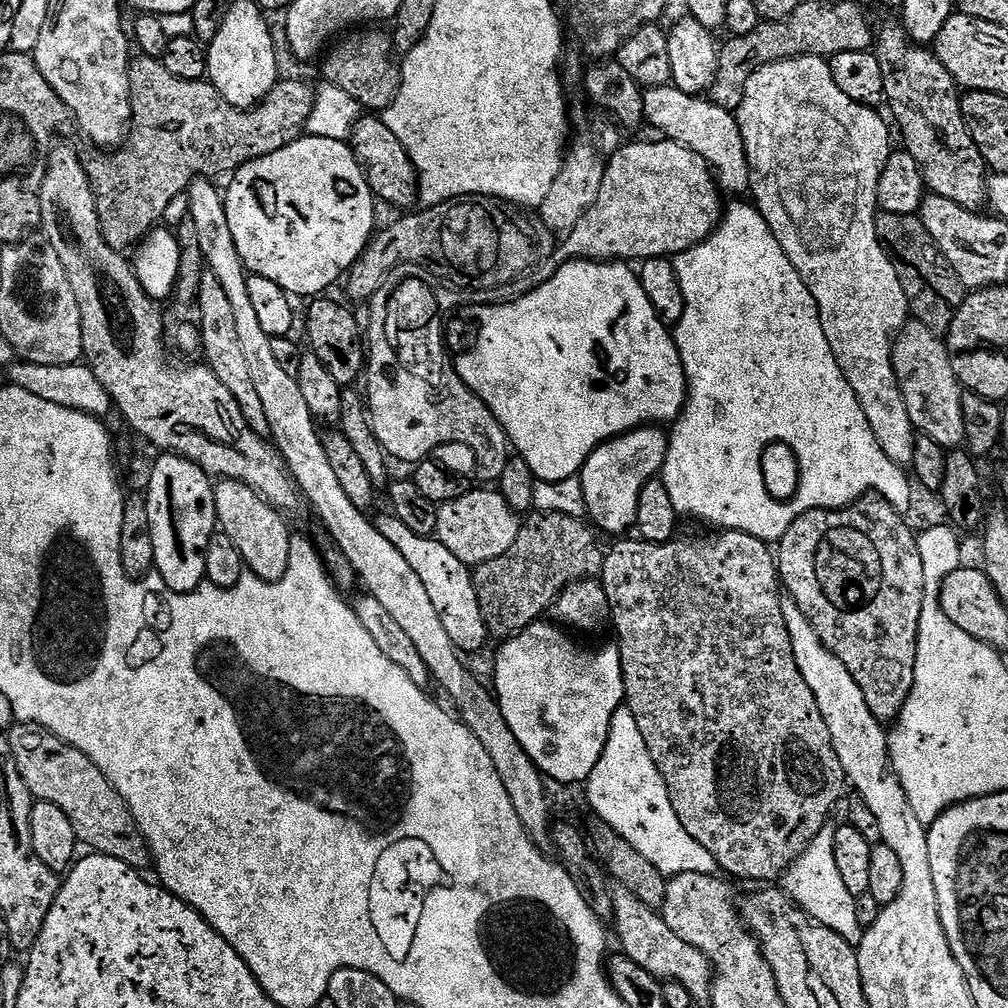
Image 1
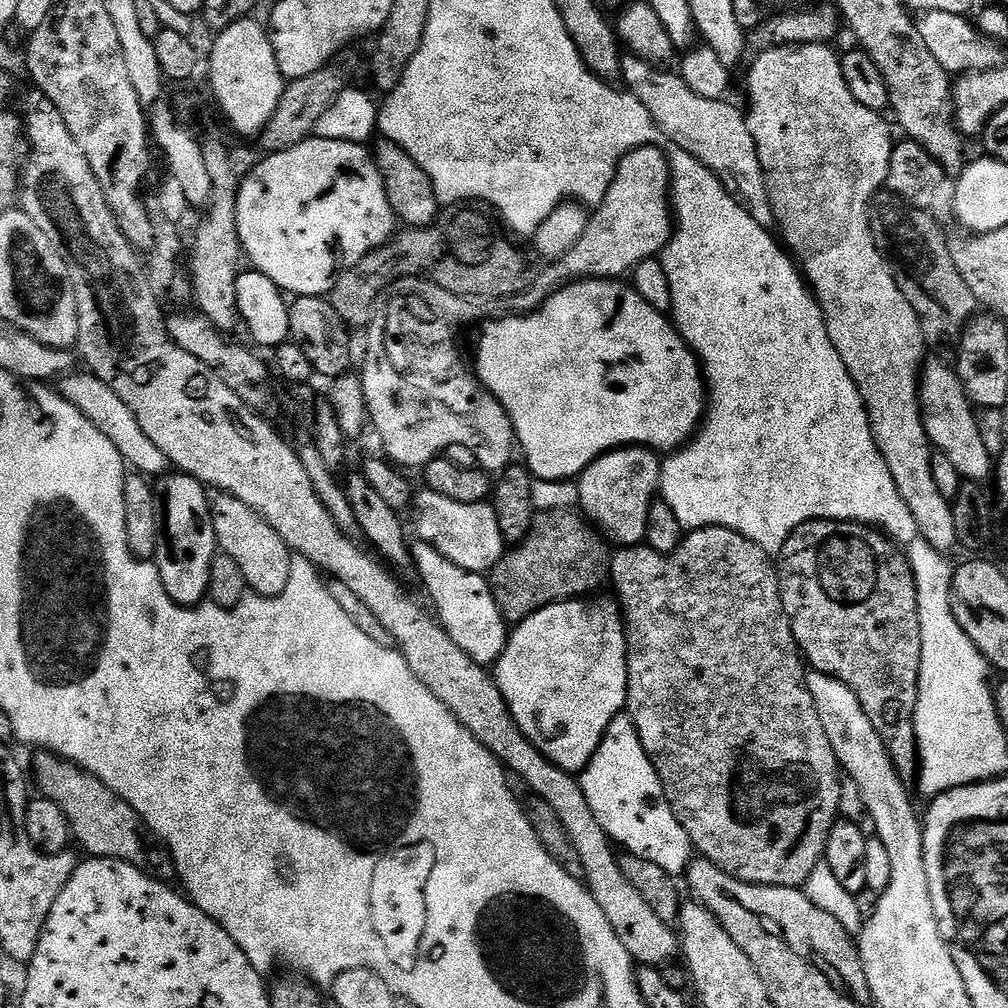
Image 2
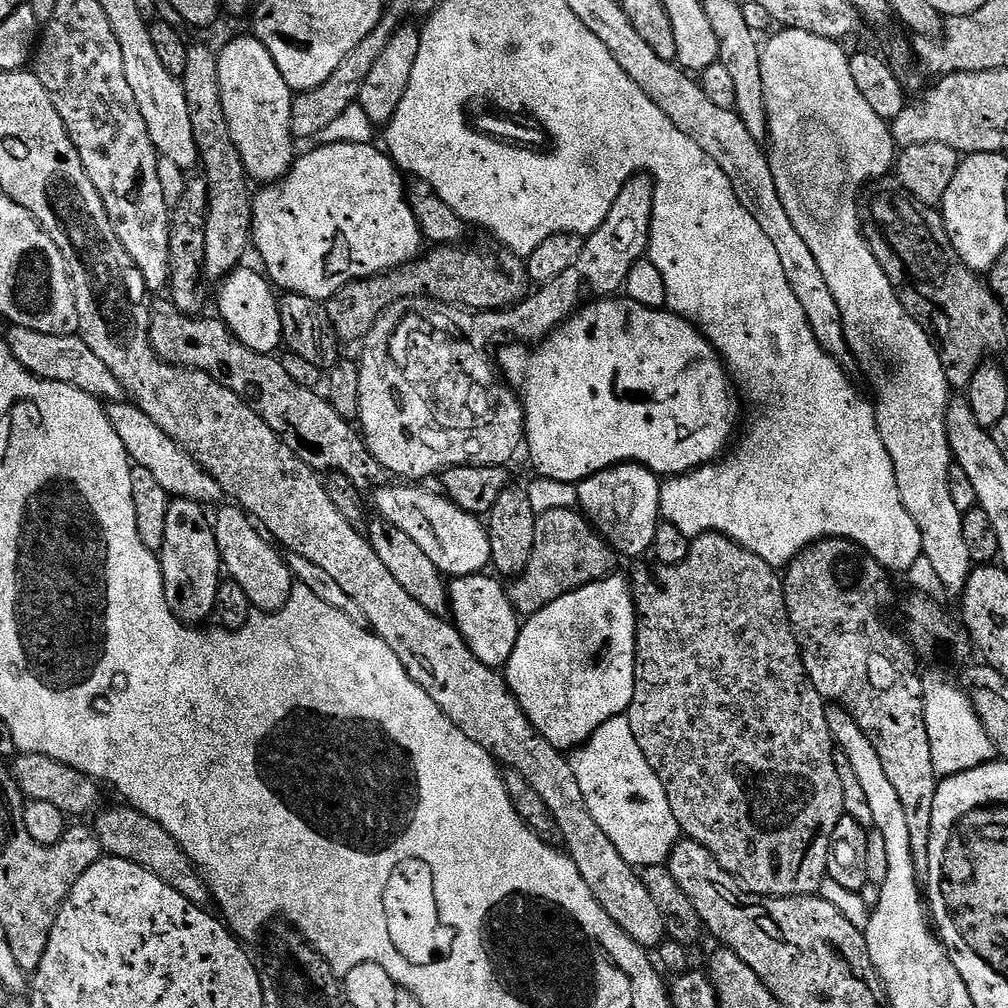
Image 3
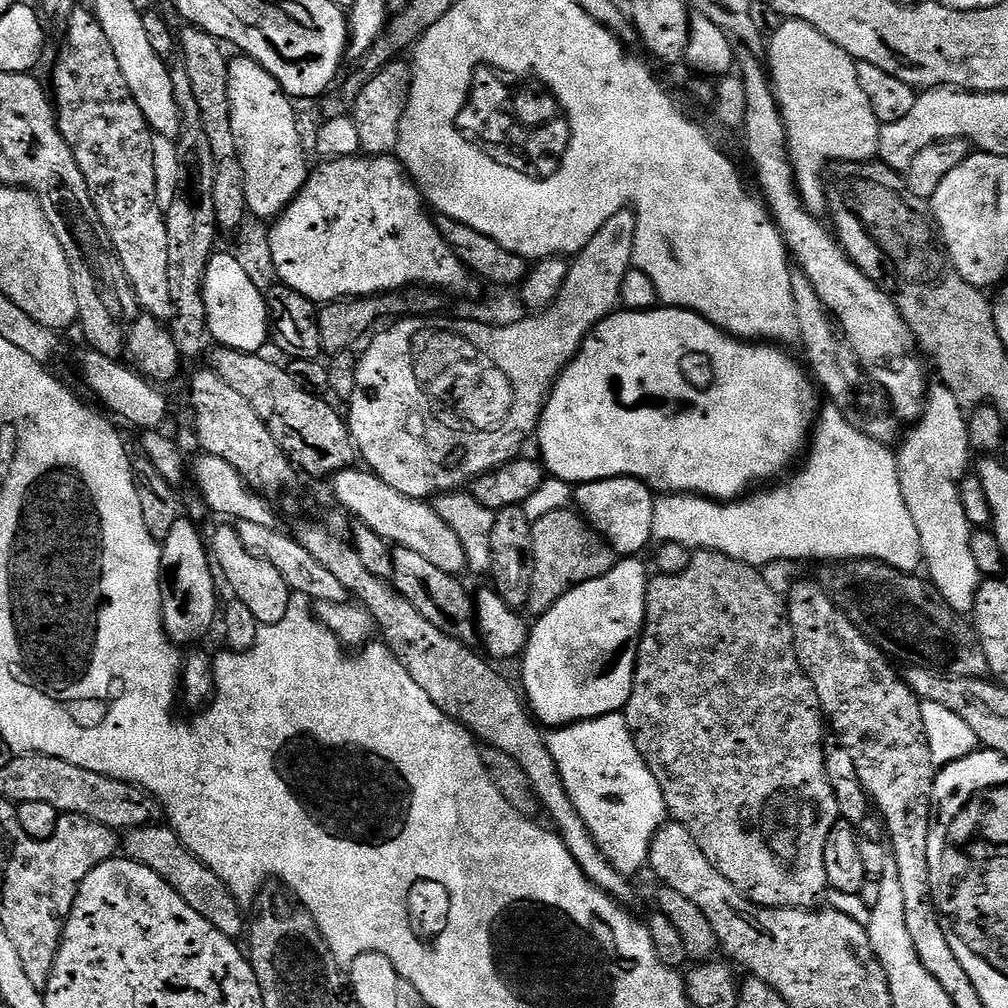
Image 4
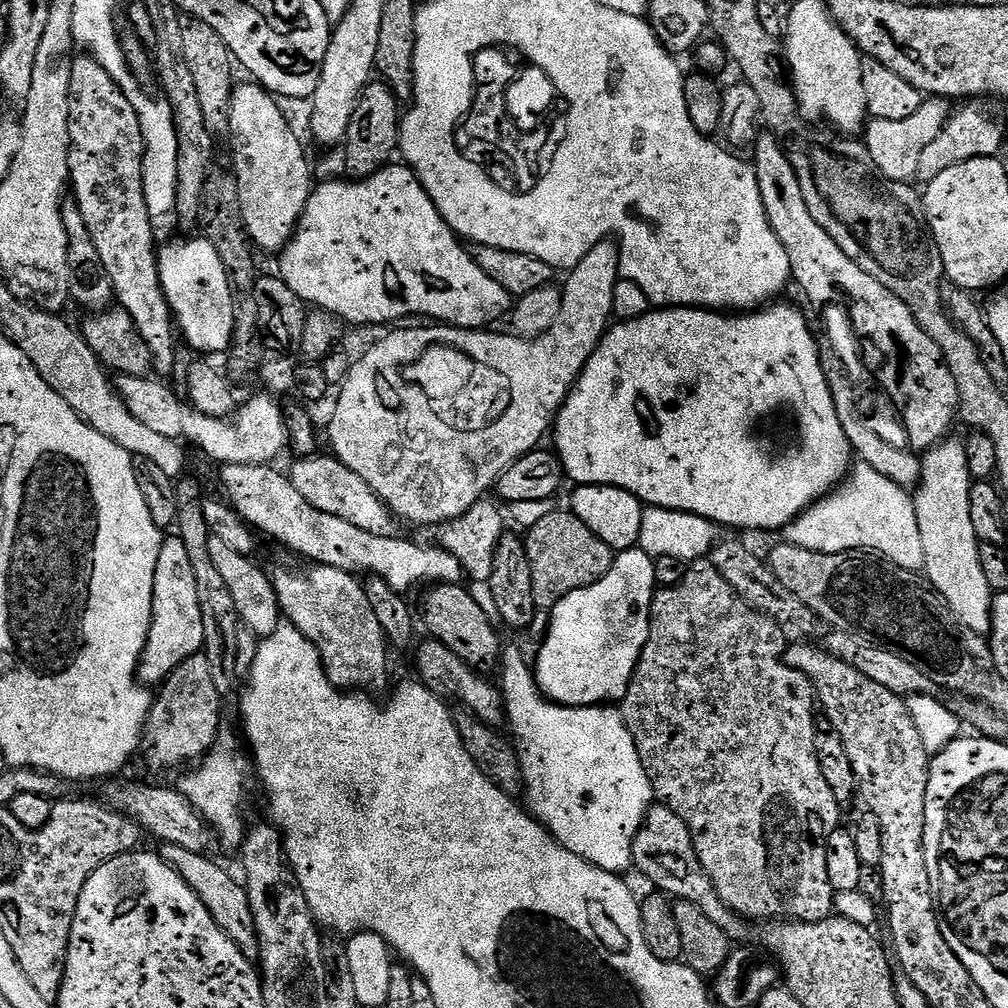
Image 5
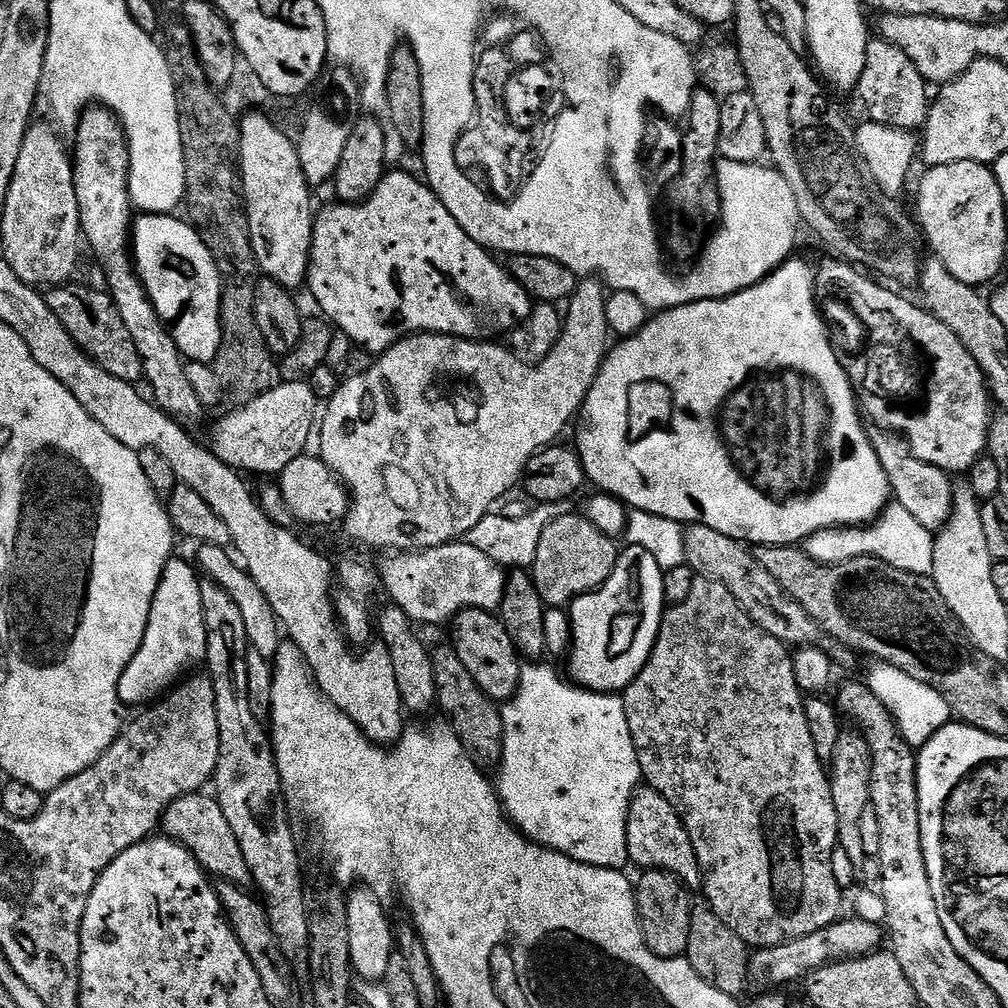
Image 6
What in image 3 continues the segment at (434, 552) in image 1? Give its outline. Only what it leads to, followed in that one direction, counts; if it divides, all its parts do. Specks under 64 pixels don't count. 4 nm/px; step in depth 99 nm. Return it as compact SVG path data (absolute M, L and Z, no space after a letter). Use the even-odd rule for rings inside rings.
M483 575L457 576L448 585L448 602L450 616L462 638L470 646L474 658L483 664L493 666L507 665L510 654L518 642L518 634L522 627L515 608L505 607L503 603L492 604L484 612L484 579ZM504 608L505 609L504 609ZM484 616L488 620L496 620L484 628ZM517 620L517 621L516 621ZM492 640L492 641L491 641Z

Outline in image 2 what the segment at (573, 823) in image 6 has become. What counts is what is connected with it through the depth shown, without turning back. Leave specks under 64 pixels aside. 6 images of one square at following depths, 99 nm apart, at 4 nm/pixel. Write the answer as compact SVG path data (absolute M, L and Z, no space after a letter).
M621 714L610 722L598 750L588 767L579 777L582 790L586 794L586 802L590 802L590 810L594 810L594 818L606 830L606 834L625 853L646 858L646 862L654 862L654 866L662 866L672 877L676 878L687 873L689 864L694 859L694 849L686 830L674 818L674 810L670 810L670 802L666 802L666 794L642 742L638 738L638 730L631 716Z

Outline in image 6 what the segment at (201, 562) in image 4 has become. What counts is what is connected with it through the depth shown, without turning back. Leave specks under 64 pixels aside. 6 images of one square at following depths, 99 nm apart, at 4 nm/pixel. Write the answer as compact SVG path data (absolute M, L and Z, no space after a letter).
M173 558L166 562L162 570L162 578L152 599L150 618L144 628L140 649L136 651L118 682L121 705L151 705L157 698L163 697L181 677L191 673L195 664L205 663L208 639L202 614L201 577L197 569L189 564L179 558Z

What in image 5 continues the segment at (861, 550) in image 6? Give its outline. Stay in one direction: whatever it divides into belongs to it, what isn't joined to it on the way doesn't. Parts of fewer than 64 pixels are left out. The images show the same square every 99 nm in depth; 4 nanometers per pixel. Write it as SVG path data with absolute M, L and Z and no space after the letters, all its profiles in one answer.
M863 462L857 463L849 471L846 479L823 500L817 500L799 518L783 529L783 539L794 546L819 552L855 552L871 550L886 560L892 560L911 572L920 572L924 566L922 534L918 530L918 514L915 499L910 497L909 489L903 488L878 470Z

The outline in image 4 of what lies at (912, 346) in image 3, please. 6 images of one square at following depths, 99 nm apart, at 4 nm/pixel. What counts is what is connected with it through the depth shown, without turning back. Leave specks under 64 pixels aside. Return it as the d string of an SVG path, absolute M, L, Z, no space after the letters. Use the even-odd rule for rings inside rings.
M785 19L781 28L771 33L769 40L772 41L768 44L768 58L766 57L766 64L770 69L772 92L776 96L777 106L780 107L780 113L784 119L784 125L786 126L786 134L788 135L788 156L791 158L792 165L794 166L796 184L800 188L800 197L803 198L804 205L806 205L815 216L823 217L825 213L828 212L828 190L826 187L826 172L824 176L824 167L832 163L832 165L835 165L837 162L840 164L860 166L865 162L875 161L880 150L880 129L882 125L870 106L870 98L866 98L866 90L862 90L862 82L858 82L858 70L856 69L857 61L847 56L838 46L834 46L834 42L830 42L830 38L823 36L812 24L807 24L801 20ZM936 382L931 385L930 395L926 401L924 415L919 420L911 425L912 428L908 433L903 433L902 439L898 444L898 451L896 452L896 465L898 466L898 474L900 475L900 485L902 486L902 496L906 502L906 506L910 510L910 516L914 518L914 526L918 526L918 538L922 542L922 550L924 551L924 559L922 561L923 567L928 567L926 571L927 579L937 588L942 594L942 598L949 604L955 612L961 614L968 614L975 609L976 606L976 591L979 590L982 577L978 570L977 563L974 562L974 553L971 549L973 527L969 524L966 518L966 510L962 508L962 498L960 497L960 484L964 481L964 477L969 475L970 468L968 468L968 459L974 456L974 449L972 447L972 439L968 433L968 416L966 410L958 402L958 398L954 398L952 391L947 388L943 382Z

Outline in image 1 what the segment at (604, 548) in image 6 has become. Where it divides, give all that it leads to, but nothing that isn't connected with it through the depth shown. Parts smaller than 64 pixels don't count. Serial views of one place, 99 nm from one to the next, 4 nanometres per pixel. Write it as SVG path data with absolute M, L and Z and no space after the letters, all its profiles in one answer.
M533 511L521 523L518 538L514 538L514 546L506 554L475 565L472 577L489 637L516 636L551 609L567 584L590 580L603 573L605 549L600 549L597 533L584 523L583 519L564 513Z

